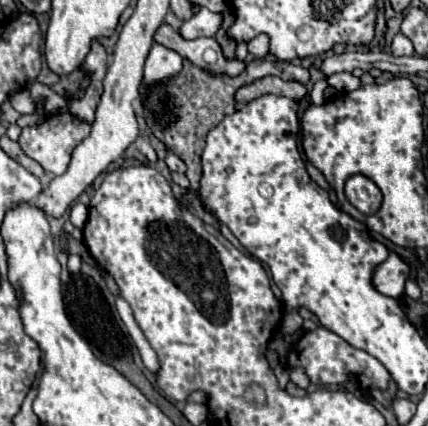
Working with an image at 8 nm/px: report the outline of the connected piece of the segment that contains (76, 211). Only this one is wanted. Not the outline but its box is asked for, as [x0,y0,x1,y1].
[70,200,88,228]

